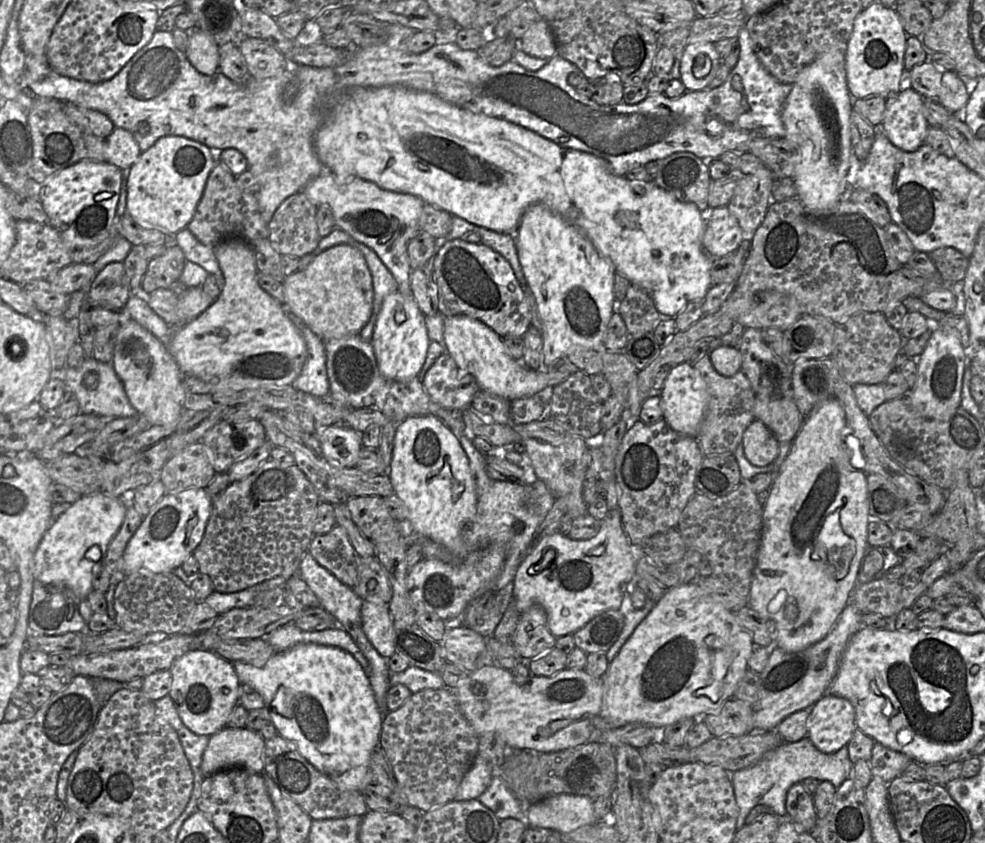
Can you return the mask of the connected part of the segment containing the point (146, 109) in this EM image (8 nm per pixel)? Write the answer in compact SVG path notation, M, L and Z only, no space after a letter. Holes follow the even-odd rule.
M391 23L388 27L388 38L383 44L354 49L351 57L342 65L329 68L290 65L278 76L262 80L251 78L246 84L239 85L220 71L211 76L199 73L190 64L185 53L175 46L172 33L156 30L149 43L110 80L91 83L65 77L51 70L42 80L32 81L25 77L24 71L24 85L30 87L37 97L55 98L105 114L115 127L126 129L133 134L142 152L158 139L168 135L183 136L210 149L239 150L247 159L248 169L259 179L261 188L256 195L262 217L267 224L289 196L300 192L319 176L323 169L327 169L316 154L315 134L338 105L342 95L358 87L397 85L435 94L444 101L473 113L517 124L563 148L597 156L605 160L614 175L620 177L650 161L663 160L676 152L691 152L708 162L718 159L727 151L747 152L748 144L753 139L783 138L786 135L782 109L793 85L779 82L764 68L753 50L746 27L741 29L736 39L740 47L738 62L722 85L715 89L686 91L678 98L669 98L664 93L649 94L635 105L623 102L616 105L598 105L590 98L580 95L575 87L568 83L567 78L573 72L581 75L581 80L585 76L574 63L558 53L536 71L528 70L513 60L494 67L482 58L480 51L461 49L455 41L437 43L421 54L410 53L407 51L407 41L416 31L418 30L414 28ZM294 78L298 81L298 91L293 101L288 104L285 103L283 93ZM273 154L278 154L283 166L266 171L266 161Z

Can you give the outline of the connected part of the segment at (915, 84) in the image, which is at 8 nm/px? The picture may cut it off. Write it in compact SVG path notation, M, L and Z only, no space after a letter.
M923 62L906 73L911 88L923 98L943 106L951 113L961 113L966 107L969 94L964 80L956 72Z

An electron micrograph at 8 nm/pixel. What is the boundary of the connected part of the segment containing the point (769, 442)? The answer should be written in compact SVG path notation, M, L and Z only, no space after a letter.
M757 419L746 428L741 445L748 461L756 467L765 467L778 457L777 438Z

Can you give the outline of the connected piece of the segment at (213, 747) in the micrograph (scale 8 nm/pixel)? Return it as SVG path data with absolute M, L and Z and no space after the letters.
M225 726L209 738L202 756L202 774L206 777L234 767L264 773L264 748L259 732Z

